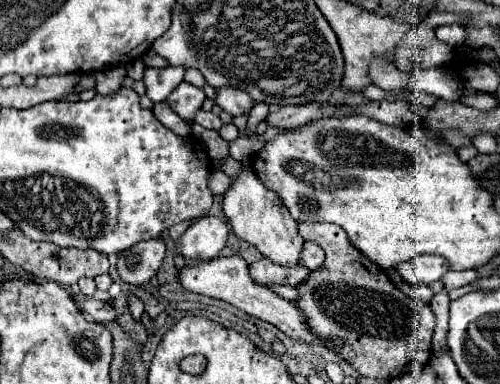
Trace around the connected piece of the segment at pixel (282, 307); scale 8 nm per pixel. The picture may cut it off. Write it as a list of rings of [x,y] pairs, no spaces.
[[[233,255],[233,257],[217,257],[217,259],[211,259],[211,261],[203,261],[199,265],[185,265],[181,269],[177,269],[177,279],[181,283],[181,287],[185,287],[187,291],[193,291],[193,293],[201,293],[201,295],[209,295],[209,297],[215,297],[215,299],[221,299],[221,301],[227,301],[231,305],[235,305],[237,309],[245,311],[247,315],[253,315],[261,321],[267,321],[267,323],[273,323],[277,329],[281,329],[285,335],[289,337],[297,337],[297,339],[303,339],[307,343],[315,343],[319,345],[319,339],[307,329],[305,325],[305,319],[303,315],[299,313],[299,309],[275,295],[273,291],[269,291],[267,287],[255,283],[249,275],[249,265],[243,257],[239,255]]]

